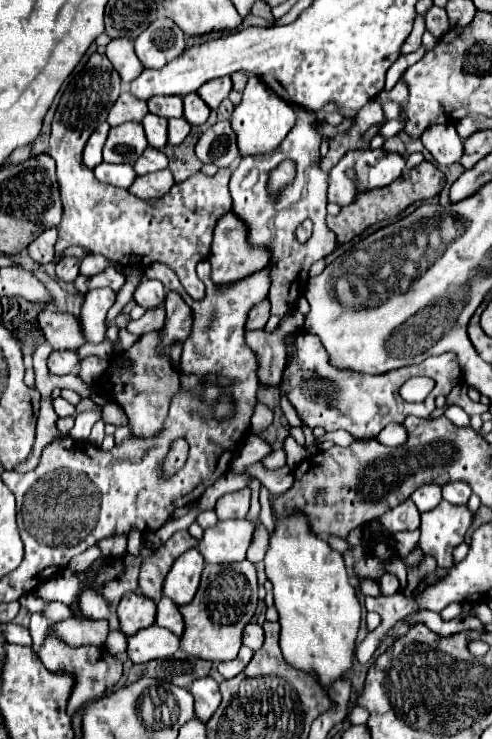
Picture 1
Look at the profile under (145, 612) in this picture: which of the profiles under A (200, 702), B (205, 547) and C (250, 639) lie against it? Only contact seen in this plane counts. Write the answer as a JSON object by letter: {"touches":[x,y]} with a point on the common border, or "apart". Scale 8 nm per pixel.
{"A":"apart","B":"apart","C":"apart"}

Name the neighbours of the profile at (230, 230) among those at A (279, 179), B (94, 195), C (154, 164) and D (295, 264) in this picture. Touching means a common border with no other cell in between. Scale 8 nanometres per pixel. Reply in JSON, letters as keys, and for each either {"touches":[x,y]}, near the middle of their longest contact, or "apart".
{"A":"apart","B":{"touches":[213,231]},"C":"apart","D":{"touches":[247,240]}}

